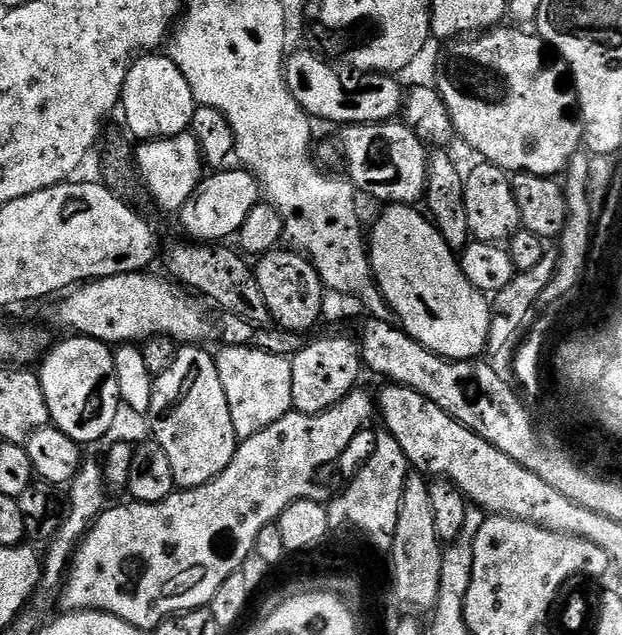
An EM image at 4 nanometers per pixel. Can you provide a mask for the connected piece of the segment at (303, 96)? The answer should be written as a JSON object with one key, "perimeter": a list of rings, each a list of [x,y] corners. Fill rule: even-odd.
{"perimeter":[[[299,48],[292,51],[284,63],[284,78],[294,99],[312,119],[323,122],[339,122],[348,126],[364,126],[366,122],[390,122],[402,111],[405,86],[398,77],[389,74],[367,74],[363,90],[347,90],[326,57],[318,58],[311,50]]]}

